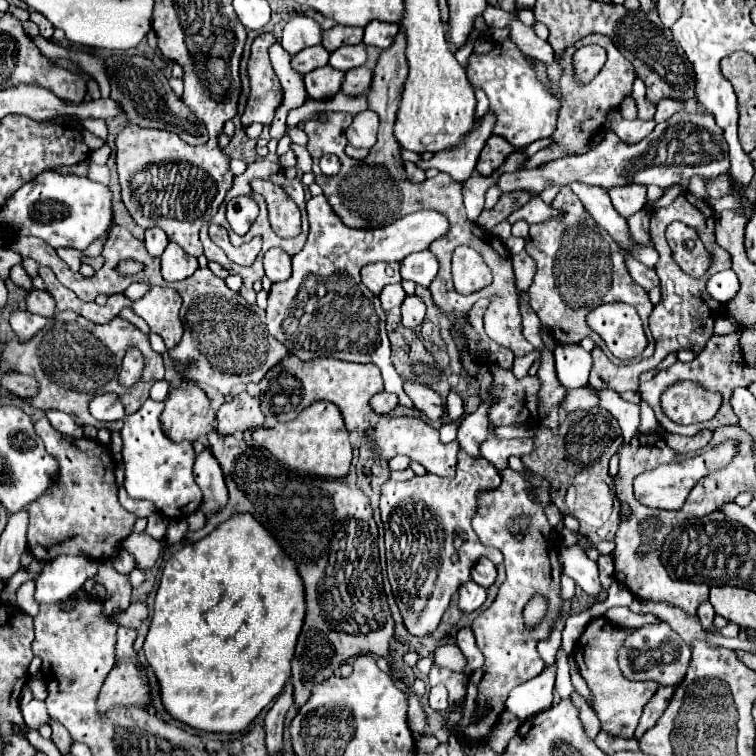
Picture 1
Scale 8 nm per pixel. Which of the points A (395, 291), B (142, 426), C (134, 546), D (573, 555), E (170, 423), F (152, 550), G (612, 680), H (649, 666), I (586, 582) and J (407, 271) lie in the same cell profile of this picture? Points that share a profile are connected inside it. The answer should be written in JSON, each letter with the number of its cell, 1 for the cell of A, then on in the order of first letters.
{"A":1,"B":2,"C":3,"D":4,"E":5,"F":3,"G":6,"H":7,"I":4,"J":8}

